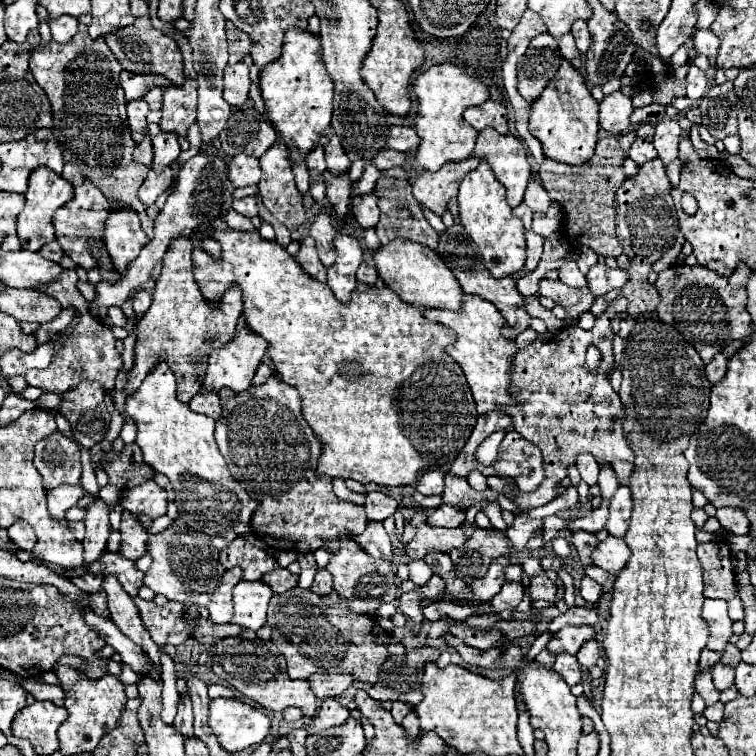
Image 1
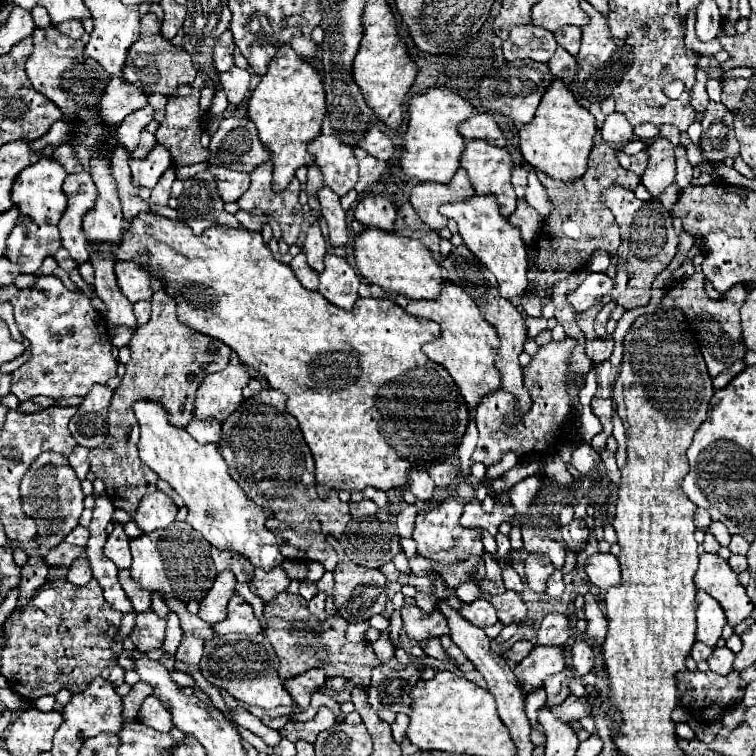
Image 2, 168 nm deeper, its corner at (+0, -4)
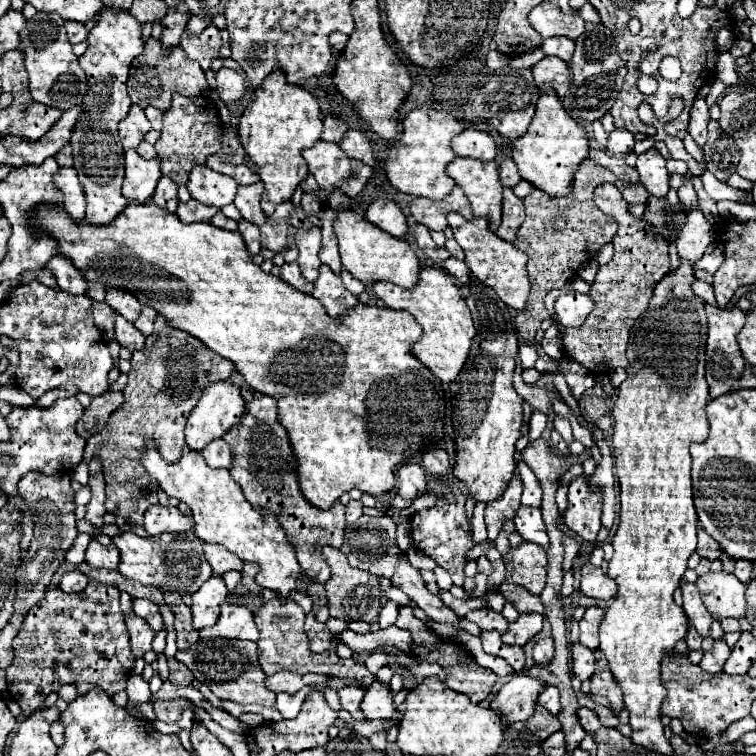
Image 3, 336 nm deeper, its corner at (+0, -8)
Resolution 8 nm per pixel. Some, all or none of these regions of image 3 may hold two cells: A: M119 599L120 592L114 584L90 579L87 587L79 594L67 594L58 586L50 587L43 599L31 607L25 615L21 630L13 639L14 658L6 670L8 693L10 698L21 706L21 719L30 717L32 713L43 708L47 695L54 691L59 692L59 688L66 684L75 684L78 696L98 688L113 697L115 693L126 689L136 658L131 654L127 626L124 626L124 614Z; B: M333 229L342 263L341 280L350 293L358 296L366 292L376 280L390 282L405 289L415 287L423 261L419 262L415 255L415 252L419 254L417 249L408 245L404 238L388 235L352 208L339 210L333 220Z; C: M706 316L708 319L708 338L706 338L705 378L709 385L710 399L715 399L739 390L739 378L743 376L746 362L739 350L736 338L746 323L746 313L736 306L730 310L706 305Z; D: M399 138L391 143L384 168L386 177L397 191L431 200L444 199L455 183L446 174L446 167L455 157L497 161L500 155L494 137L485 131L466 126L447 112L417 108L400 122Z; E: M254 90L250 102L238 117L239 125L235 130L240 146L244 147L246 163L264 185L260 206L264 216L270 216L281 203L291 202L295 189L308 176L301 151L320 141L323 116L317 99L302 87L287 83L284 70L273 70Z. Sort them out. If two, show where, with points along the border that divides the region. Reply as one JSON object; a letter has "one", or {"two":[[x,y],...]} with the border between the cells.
{"A":"one","B":{"two":[[342,268],[348,270],[367,287]]},"C":"one","D":{"two":[[466,126],[450,141],[452,152],[456,156]]},"E":"one"}

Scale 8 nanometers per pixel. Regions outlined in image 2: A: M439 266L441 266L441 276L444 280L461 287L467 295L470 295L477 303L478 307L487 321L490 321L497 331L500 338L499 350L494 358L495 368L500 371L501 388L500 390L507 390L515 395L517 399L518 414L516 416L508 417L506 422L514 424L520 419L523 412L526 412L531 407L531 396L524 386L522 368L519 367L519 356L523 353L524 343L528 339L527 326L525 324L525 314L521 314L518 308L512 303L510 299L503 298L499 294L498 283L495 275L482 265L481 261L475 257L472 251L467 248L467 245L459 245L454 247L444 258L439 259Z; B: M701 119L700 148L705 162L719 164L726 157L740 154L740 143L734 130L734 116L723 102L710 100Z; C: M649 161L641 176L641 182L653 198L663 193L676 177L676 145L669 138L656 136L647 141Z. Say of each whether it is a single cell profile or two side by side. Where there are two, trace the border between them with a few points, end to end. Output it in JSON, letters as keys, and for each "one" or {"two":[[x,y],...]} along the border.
{"A":"one","B":"one","C":"one"}

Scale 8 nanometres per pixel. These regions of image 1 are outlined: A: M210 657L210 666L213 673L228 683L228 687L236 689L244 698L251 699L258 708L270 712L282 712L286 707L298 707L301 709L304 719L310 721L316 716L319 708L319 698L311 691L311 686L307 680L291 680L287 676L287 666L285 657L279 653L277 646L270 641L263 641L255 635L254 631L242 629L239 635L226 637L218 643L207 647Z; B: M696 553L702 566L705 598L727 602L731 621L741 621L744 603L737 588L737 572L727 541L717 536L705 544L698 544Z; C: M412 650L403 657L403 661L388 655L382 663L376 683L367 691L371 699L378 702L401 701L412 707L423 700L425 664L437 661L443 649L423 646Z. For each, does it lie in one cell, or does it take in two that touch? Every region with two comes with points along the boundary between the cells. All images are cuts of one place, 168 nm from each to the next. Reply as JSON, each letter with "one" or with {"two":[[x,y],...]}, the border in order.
{"A":"one","B":"one","C":"one"}

